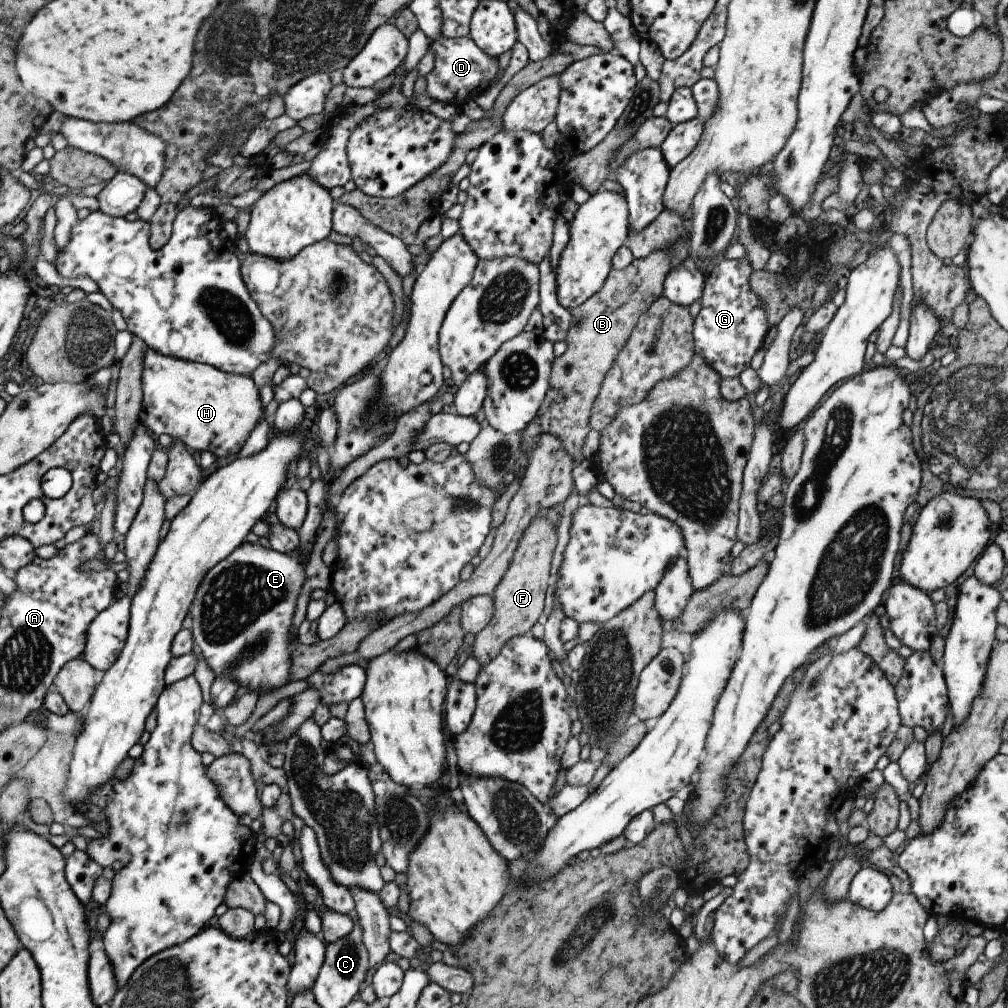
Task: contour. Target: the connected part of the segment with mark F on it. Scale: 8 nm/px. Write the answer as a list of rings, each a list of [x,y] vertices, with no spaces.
[[[541,512],[532,518],[518,540],[509,568],[503,573],[499,584],[491,594],[493,599],[491,620],[483,630],[474,634],[471,656],[475,658],[479,668],[485,666],[489,660],[493,660],[503,648],[503,644],[513,636],[537,632],[536,622],[543,610],[545,590],[552,583],[549,577],[549,566],[551,566],[551,555],[557,542],[555,529],[553,524],[549,524],[544,512]]]

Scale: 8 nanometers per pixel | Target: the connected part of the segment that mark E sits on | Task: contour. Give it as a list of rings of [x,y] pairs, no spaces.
[[[244,541],[229,556],[205,572],[188,613],[192,620],[192,640],[214,675],[213,678],[223,676],[224,679],[235,680],[237,688],[245,687],[246,692],[256,692],[257,696],[289,682],[291,652],[302,641],[298,635],[293,636],[290,627],[295,600],[305,580],[305,566],[307,560],[299,558],[299,546],[293,552],[279,554],[271,548]]]

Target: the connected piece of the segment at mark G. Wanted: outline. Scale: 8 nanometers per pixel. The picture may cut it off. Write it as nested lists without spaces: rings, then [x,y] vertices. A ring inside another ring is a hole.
[[[745,257],[738,259],[717,258],[705,274],[703,290],[698,300],[700,310],[693,319],[693,344],[695,354],[713,368],[720,378],[738,376],[757,350],[761,349],[768,331],[765,308],[751,292],[750,279],[754,272]]]

